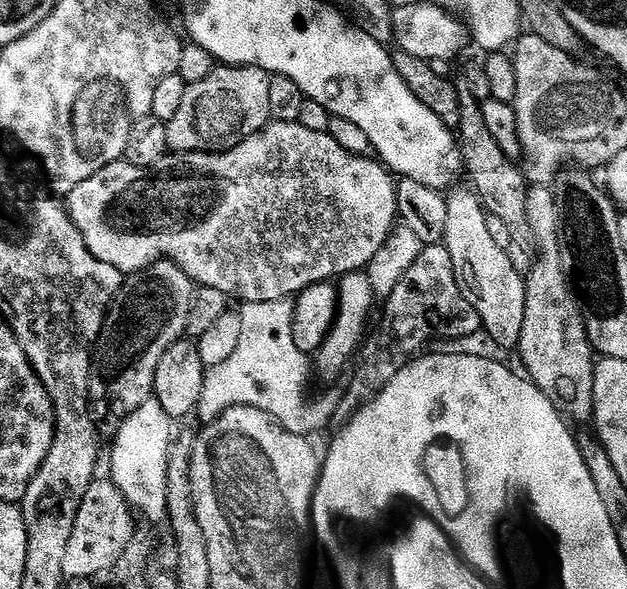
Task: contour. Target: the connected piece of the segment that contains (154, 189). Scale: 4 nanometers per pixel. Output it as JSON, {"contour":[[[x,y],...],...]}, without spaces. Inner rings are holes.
{"contour":[[[280,120],[267,124],[257,134],[246,136],[234,148],[228,148],[225,152],[168,154],[160,164],[154,164],[151,168],[138,168],[124,159],[118,160],[116,164],[97,170],[93,178],[85,178],[85,182],[74,185],[68,192],[71,193],[67,196],[65,207],[85,238],[87,249],[101,262],[109,262],[109,266],[113,266],[118,272],[144,272],[158,260],[172,260],[188,281],[196,280],[199,288],[212,288],[220,296],[228,298],[236,296],[243,304],[264,306],[270,306],[274,300],[283,300],[286,296],[298,297],[299,293],[314,284],[331,282],[348,276],[351,272],[364,271],[377,250],[381,250],[381,246],[385,246],[385,242],[391,237],[399,214],[396,177],[378,159],[345,150],[345,146],[333,142],[330,132],[309,130],[304,124]]]}

